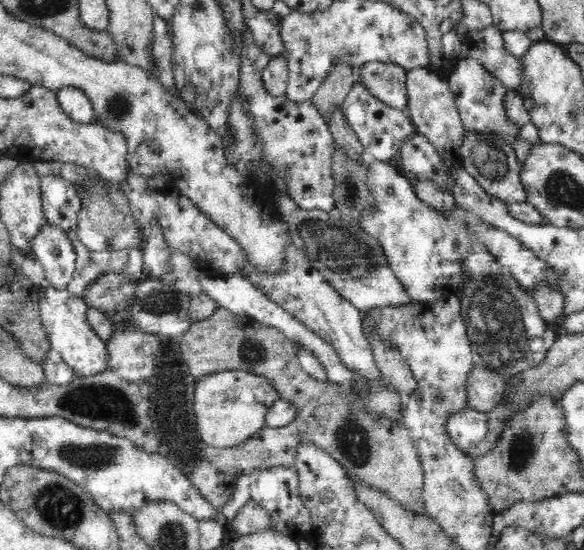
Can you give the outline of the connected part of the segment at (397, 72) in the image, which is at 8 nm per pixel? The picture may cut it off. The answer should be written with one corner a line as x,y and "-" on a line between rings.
370,62
357,70
356,81
363,83
372,96
394,109
406,111
408,106
408,92
405,86
407,70
396,64

